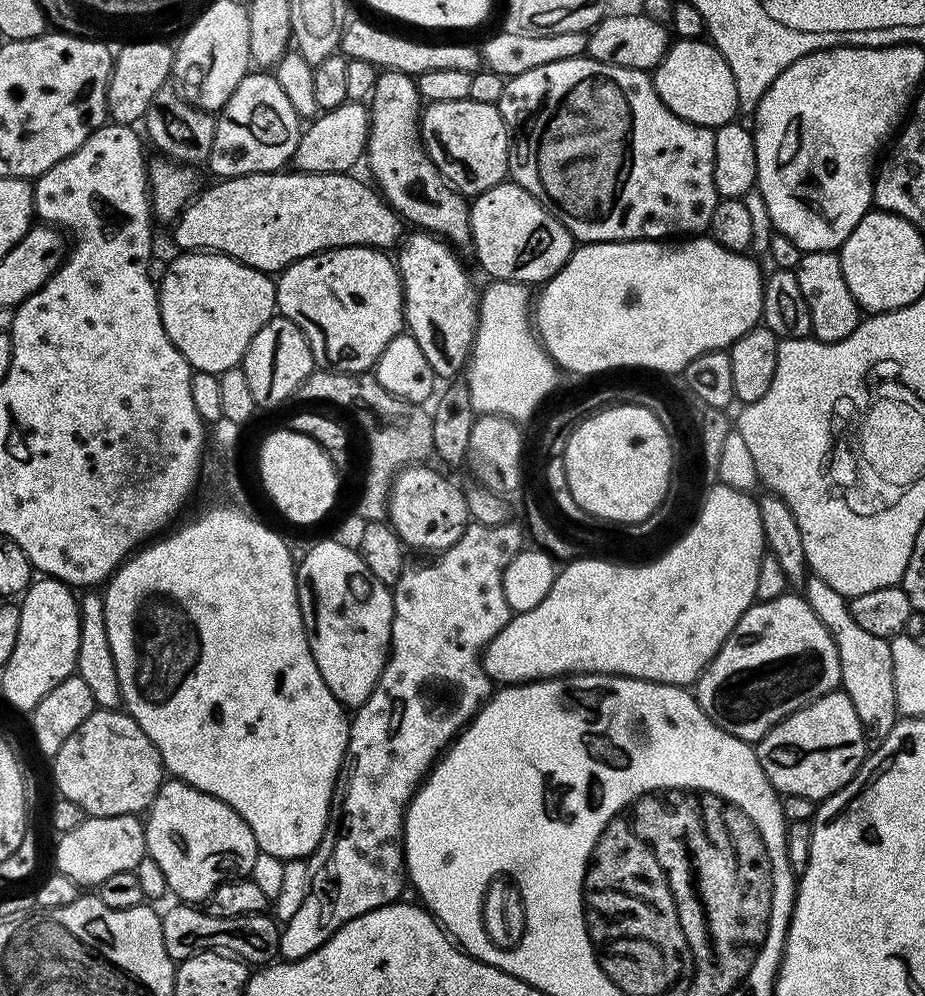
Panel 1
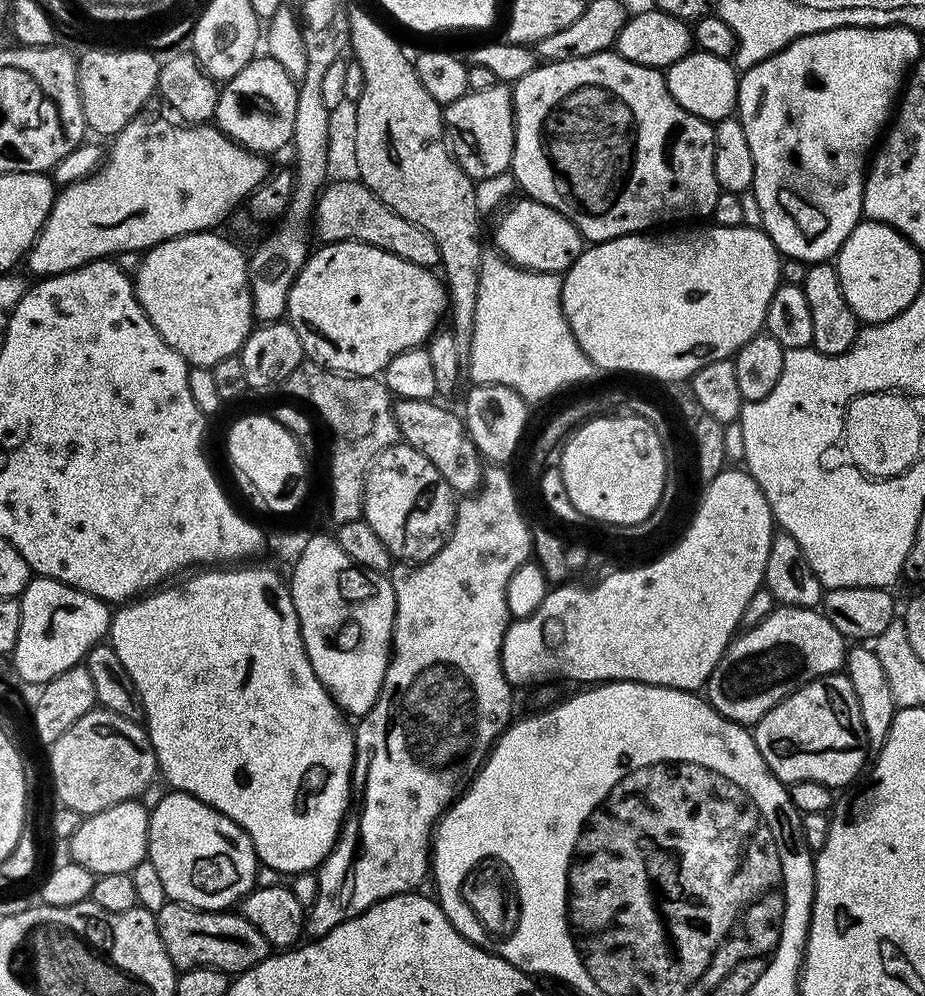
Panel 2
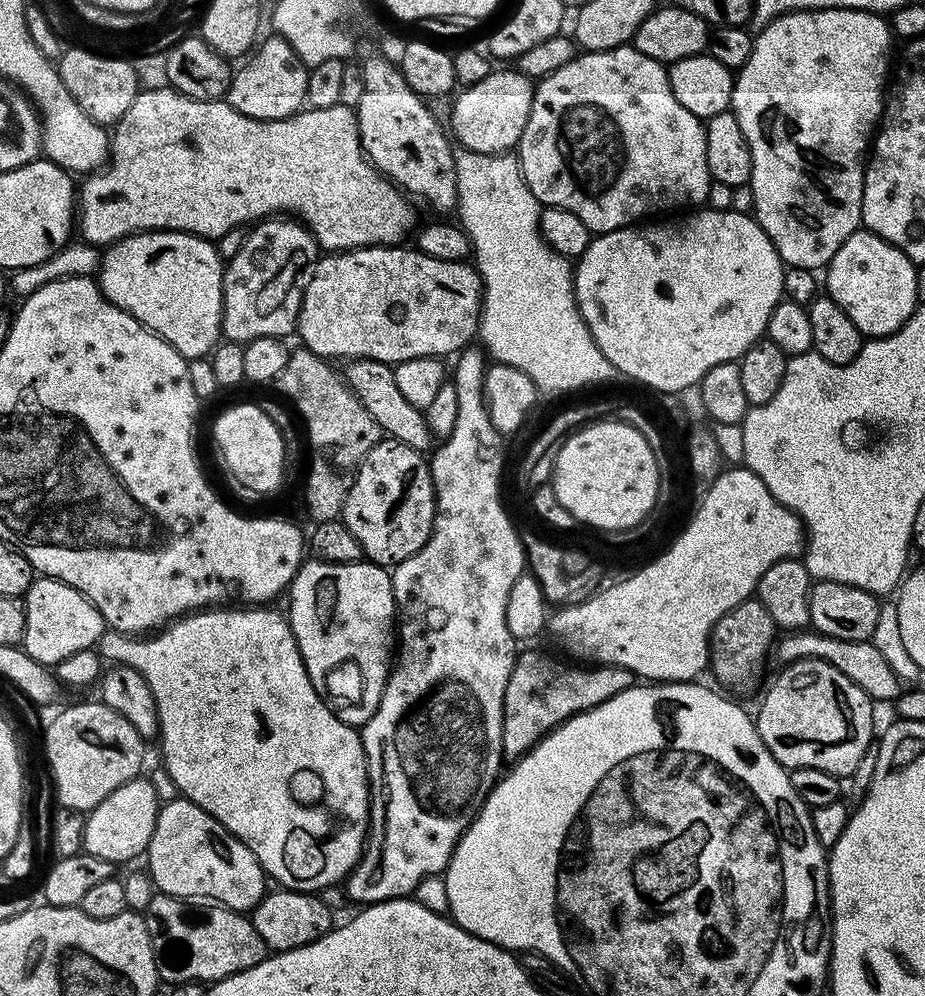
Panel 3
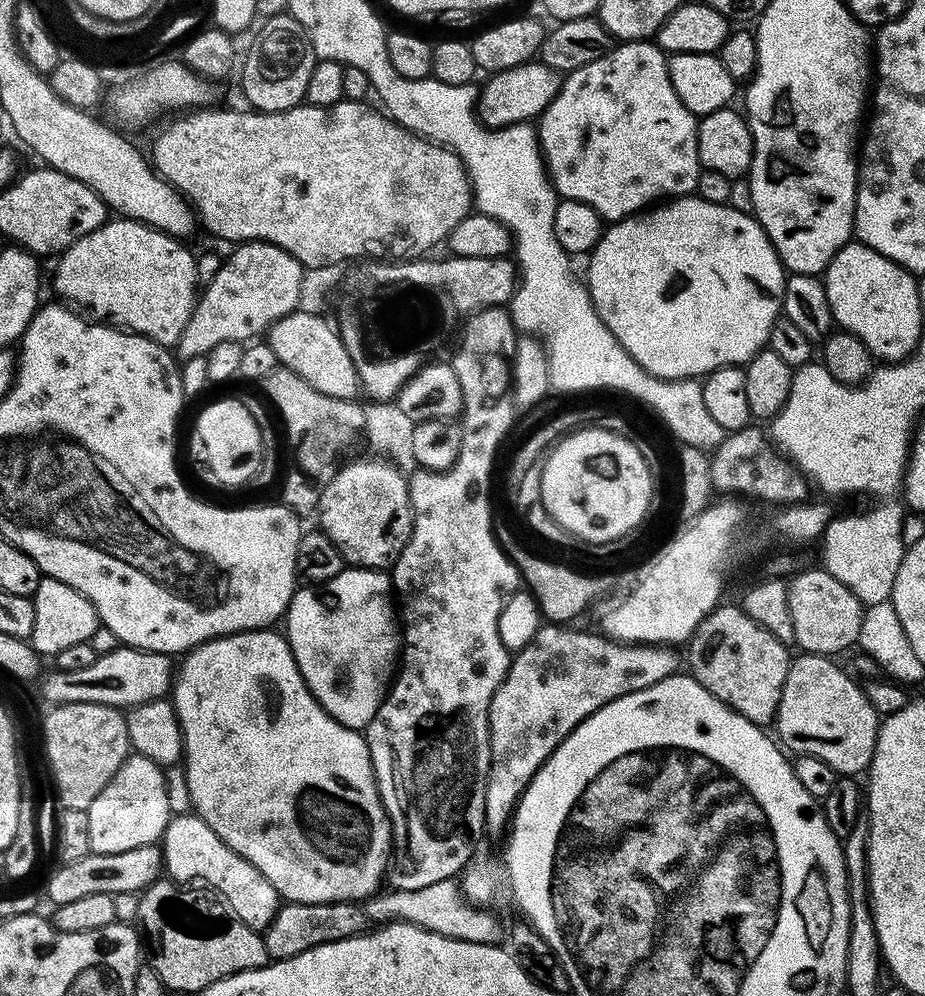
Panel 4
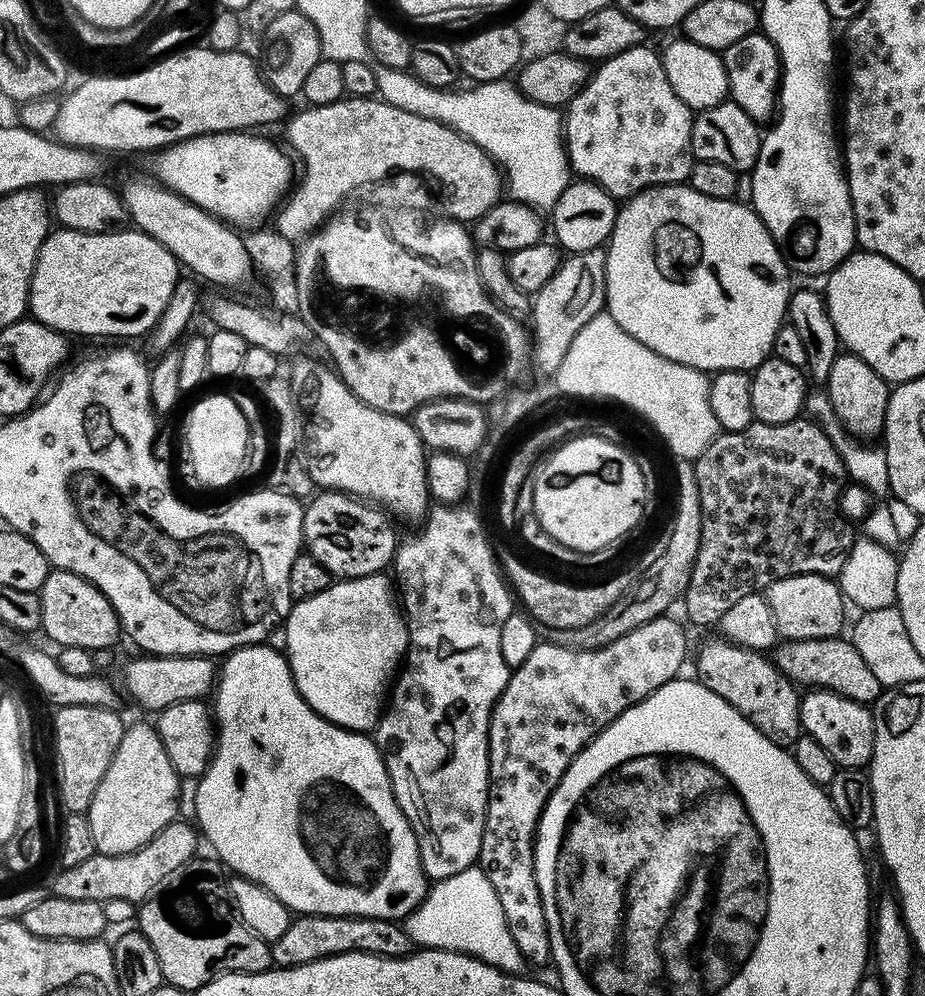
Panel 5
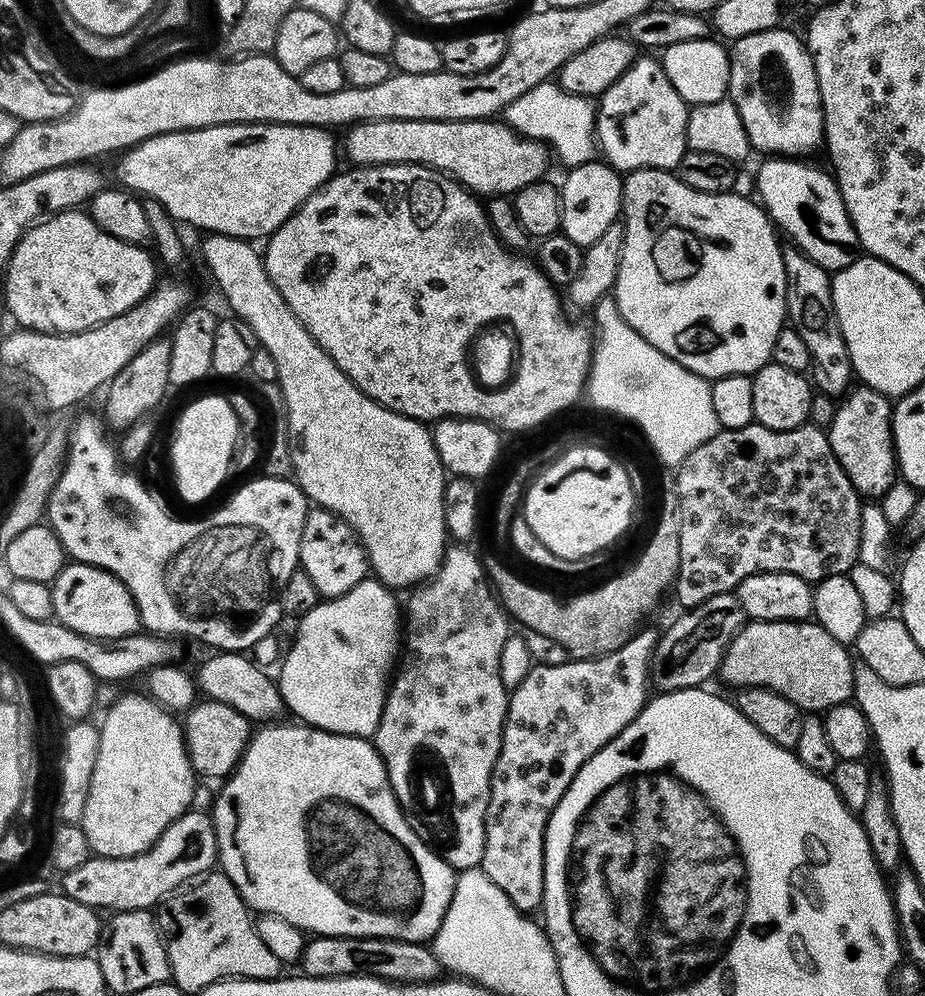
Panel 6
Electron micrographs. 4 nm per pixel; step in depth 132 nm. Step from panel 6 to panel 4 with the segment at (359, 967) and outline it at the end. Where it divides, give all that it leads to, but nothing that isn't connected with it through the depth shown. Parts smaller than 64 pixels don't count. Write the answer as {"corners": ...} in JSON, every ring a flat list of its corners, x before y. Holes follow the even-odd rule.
{"corners":[[289,900,281,903,274,914,270,926,264,929,264,945,269,961,294,958,314,946,322,946,326,942,342,942,369,931,370,921,359,903,351,900,330,902,329,904,311,904]]}

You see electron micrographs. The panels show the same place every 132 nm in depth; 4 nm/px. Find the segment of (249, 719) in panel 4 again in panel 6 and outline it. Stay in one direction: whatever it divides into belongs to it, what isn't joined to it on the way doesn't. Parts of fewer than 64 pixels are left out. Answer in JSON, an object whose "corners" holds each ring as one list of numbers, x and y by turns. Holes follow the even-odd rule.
{"corners":[[272,722,253,731,244,757,237,764,236,771,223,781,224,789,217,794,216,805,210,808,212,821,216,824,216,836,219,838,219,867,230,878,230,882,234,882,238,894,253,913,286,918,286,922,294,922,294,926,298,926,305,934,394,938,419,944,431,941,442,926,452,901,458,872,412,828,411,820,400,807,400,800,390,786,388,771,375,743,363,736,340,736,336,732,324,732,303,722,284,723]]}

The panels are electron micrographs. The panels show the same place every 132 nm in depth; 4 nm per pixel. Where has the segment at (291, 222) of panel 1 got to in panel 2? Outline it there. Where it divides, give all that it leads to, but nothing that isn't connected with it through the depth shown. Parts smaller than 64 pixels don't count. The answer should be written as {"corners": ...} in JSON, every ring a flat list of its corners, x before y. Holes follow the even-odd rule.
{"corners":[[359,179,340,180,337,184,329,183,316,197,314,207,314,232,321,236,324,244,337,244,339,240,357,240,359,244,378,246,378,250,386,250,390,254,398,254,398,258,406,258,406,262,414,262,414,266,435,269,440,263,438,246,422,226,414,226,414,222,406,222,402,214,394,214,390,206,382,203,377,196]]}

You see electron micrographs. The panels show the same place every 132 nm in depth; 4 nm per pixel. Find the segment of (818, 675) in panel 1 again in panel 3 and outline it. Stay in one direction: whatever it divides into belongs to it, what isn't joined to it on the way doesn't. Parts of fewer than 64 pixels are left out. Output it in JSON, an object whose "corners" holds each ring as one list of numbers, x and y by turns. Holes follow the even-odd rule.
{"corners":[[801,630,781,635,774,648,774,656,775,659,777,656,780,662,794,660,830,662,834,670,842,670,842,674,846,674,846,678,850,678,850,682,854,682,874,702,894,702,904,691,903,683,871,641,846,642,846,638,830,638,815,630]]}

